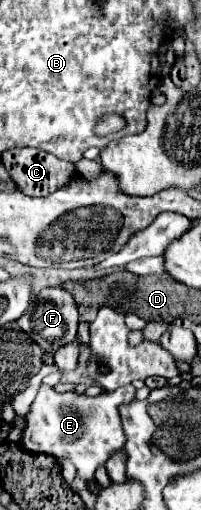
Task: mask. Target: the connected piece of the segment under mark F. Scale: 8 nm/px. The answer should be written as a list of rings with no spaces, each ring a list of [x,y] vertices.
[[[44,288],[28,306],[28,310],[18,318],[18,326],[44,350],[44,352],[56,352],[60,346],[76,340],[76,328],[78,328],[78,308],[70,292],[64,288]]]

